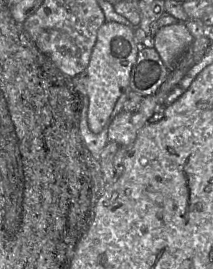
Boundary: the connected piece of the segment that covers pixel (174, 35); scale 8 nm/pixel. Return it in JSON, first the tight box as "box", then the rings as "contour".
{"box":[152,22,195,68],"contour":[[[184,22],[162,27],[152,39],[152,45],[167,68],[175,68],[195,38]]]}

